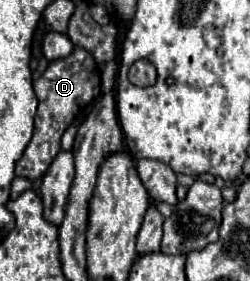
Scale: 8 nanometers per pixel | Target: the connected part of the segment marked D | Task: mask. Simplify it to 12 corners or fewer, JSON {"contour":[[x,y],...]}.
{"contour":[[76,46],[34,82],[34,136],[16,176],[36,180],[82,106],[100,70]]}

